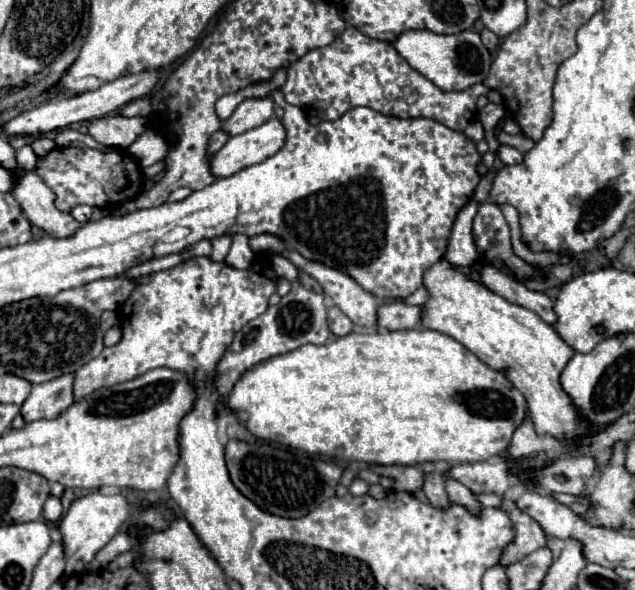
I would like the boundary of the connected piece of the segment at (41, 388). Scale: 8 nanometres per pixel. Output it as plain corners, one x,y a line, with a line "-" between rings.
73,373
33,385
31,395
21,405
21,417
25,423
53,419
69,409
69,405
73,405

